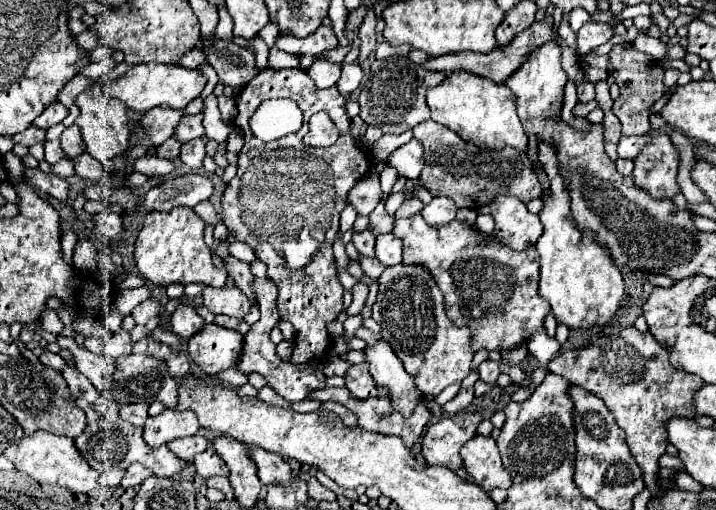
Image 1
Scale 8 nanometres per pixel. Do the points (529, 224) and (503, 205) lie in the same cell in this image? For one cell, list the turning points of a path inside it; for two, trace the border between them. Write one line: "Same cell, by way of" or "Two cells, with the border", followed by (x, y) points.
Same cell, by way of (521, 227)

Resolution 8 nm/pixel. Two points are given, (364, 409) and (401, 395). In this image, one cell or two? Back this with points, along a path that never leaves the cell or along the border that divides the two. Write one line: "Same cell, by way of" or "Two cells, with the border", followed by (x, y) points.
Two cells, with the border (382, 393), (390, 396), (392, 408), (405, 417), (410, 417), (416, 406), (423, 400)

